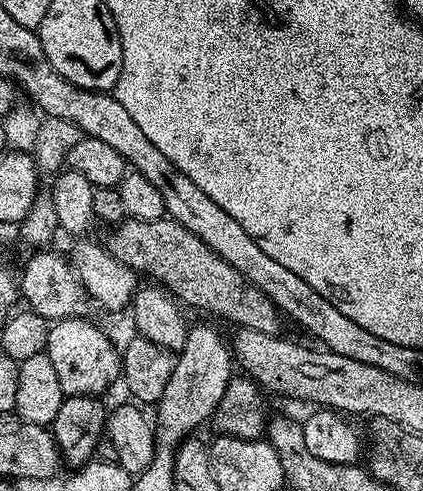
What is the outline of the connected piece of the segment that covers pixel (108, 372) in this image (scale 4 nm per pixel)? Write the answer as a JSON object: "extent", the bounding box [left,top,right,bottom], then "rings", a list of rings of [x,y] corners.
{"extent":[46,317,122,397],"rings":[[[65,317],[63,321],[55,321],[48,331],[48,343],[46,352],[48,359],[52,359],[52,367],[56,371],[56,376],[60,379],[60,387],[66,397],[98,397],[115,380],[119,380],[122,372],[122,358],[119,350],[114,350],[112,342],[106,338],[106,333],[102,329],[97,329],[90,322],[90,319],[81,317]]]}

